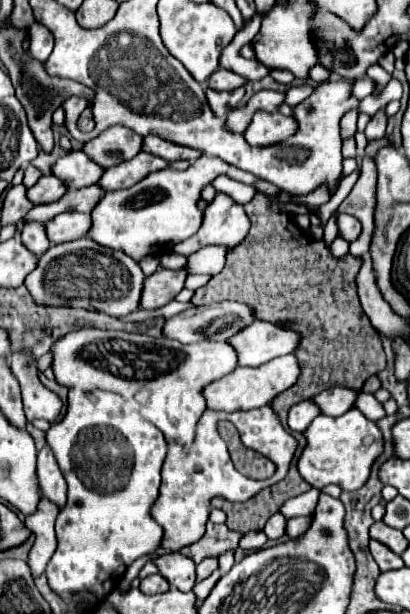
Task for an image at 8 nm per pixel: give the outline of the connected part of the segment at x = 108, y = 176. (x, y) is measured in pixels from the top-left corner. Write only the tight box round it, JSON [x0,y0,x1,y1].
[97,152,167,192]

